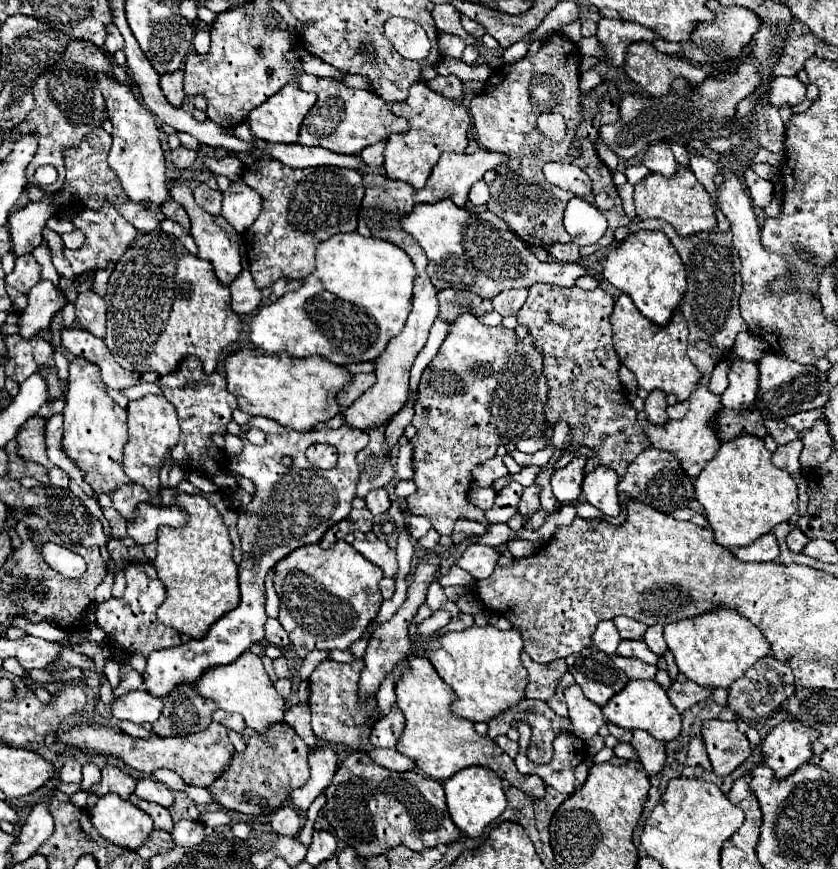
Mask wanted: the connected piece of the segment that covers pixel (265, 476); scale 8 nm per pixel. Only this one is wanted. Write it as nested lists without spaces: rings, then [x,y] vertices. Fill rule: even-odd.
[[[250,418],[250,422],[246,426],[240,426],[242,432],[238,434],[238,438],[242,440],[244,448],[238,456],[228,460],[228,470],[244,476],[248,480],[252,480],[256,492],[252,494],[252,502],[248,506],[242,506],[238,510],[238,534],[240,534],[240,542],[242,542],[242,562],[238,568],[238,584],[240,584],[240,594],[242,600],[238,604],[238,608],[230,610],[228,614],[224,614],[218,622],[212,624],[210,632],[202,638],[202,640],[190,640],[186,644],[180,644],[176,648],[164,648],[164,650],[156,650],[146,658],[146,672],[144,672],[144,690],[148,690],[152,696],[156,698],[164,698],[172,688],[176,688],[176,684],[180,682],[196,682],[200,680],[200,676],[208,670],[208,668],[216,668],[216,666],[224,666],[224,664],[232,664],[240,654],[244,654],[252,642],[260,642],[264,640],[264,622],[266,622],[266,614],[264,614],[264,602],[266,602],[266,588],[264,588],[264,578],[266,574],[276,566],[278,560],[286,558],[292,550],[300,548],[300,546],[308,546],[308,544],[318,544],[322,540],[322,536],[340,520],[344,520],[350,510],[352,510],[352,500],[356,496],[356,484],[360,478],[360,470],[356,464],[356,454],[358,450],[366,448],[368,444],[368,434],[364,430],[354,430],[348,424],[342,424],[338,430],[330,430],[330,428],[322,428],[322,430],[310,430],[310,432],[296,432],[290,428],[284,428],[282,424],[276,424],[276,420],[268,420],[268,418]],[[256,426],[266,434],[266,442],[262,446],[250,444],[246,440],[246,428]],[[310,444],[330,444],[338,450],[338,464],[332,470],[320,470],[314,468],[308,458],[306,458],[306,448]],[[282,458],[290,458],[292,464],[284,466]]]

